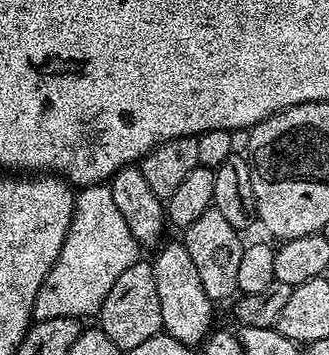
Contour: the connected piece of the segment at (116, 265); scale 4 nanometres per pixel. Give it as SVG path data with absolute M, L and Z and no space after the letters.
M97 183L83 187L74 197L74 216L68 225L64 245L48 273L40 293L36 293L33 318L39 319L76 319L82 315L101 312L108 289L116 285L120 273L133 263L139 262L140 248L128 230L128 224L116 209L109 186Z

